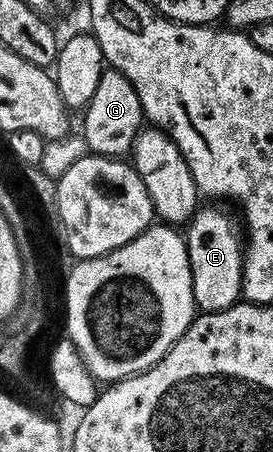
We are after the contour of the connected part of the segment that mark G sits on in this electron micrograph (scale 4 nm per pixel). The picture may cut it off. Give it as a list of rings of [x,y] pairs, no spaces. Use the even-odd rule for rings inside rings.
[[[111,66],[103,70],[96,93],[92,93],[92,101],[88,101],[81,115],[82,139],[90,146],[87,148],[95,155],[107,155],[109,159],[129,156],[139,131],[144,127],[140,97],[132,81]]]

